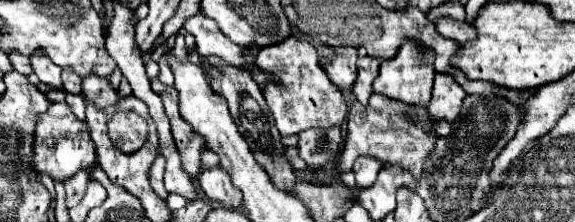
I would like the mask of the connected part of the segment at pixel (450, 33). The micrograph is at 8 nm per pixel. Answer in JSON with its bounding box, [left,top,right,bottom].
[436,17,476,43]

